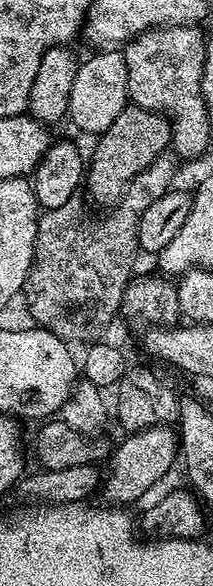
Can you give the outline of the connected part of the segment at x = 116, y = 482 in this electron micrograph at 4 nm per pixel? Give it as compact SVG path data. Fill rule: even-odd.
M165 425L163 427L148 427L144 431L134 431L123 436L125 439L121 443L117 442L110 452L107 460L107 474L102 479L102 492L109 504L129 505L135 499L140 499L172 466L178 463L178 431L175 426Z

